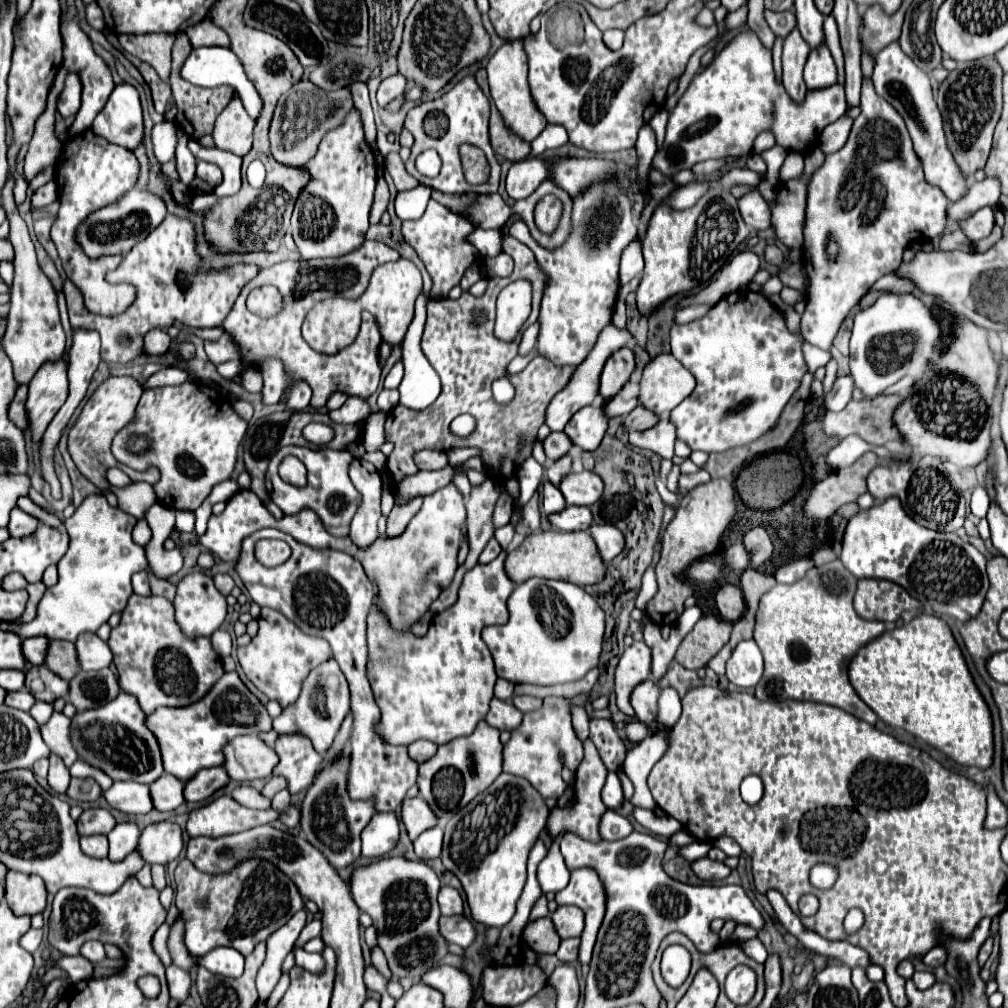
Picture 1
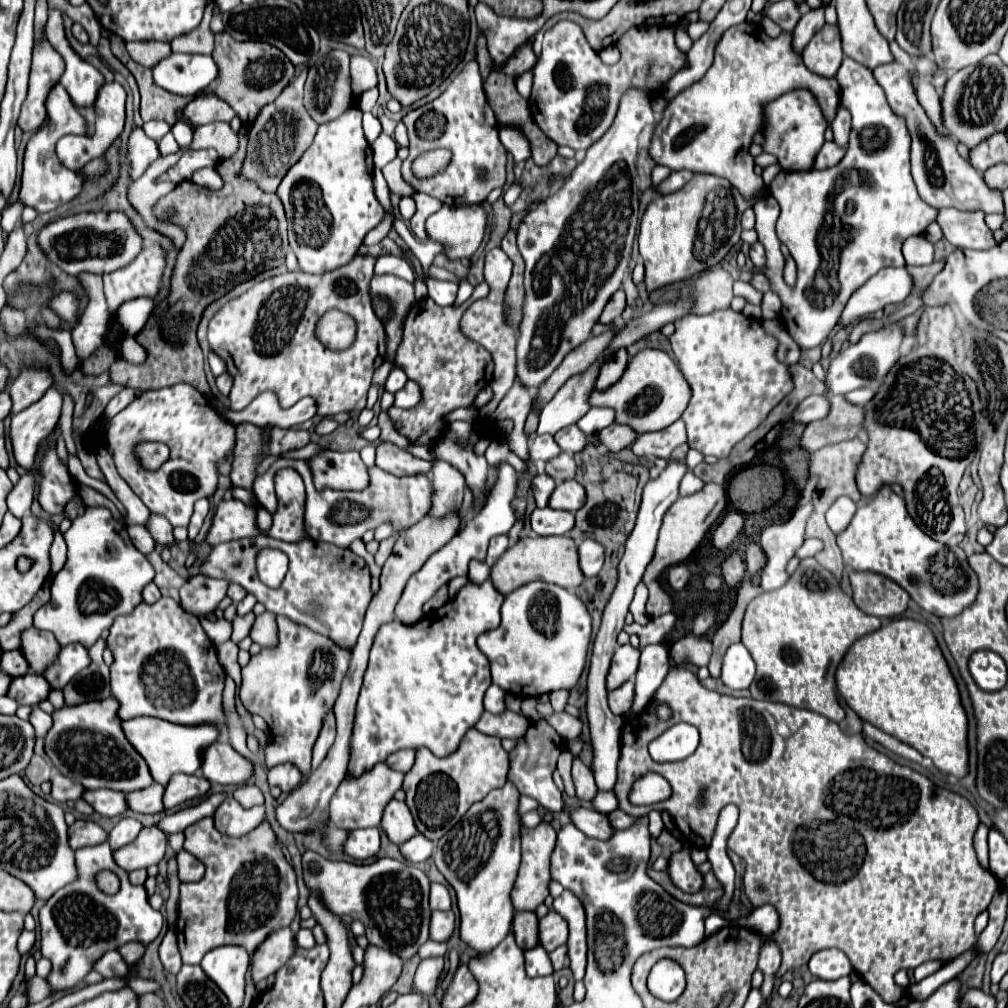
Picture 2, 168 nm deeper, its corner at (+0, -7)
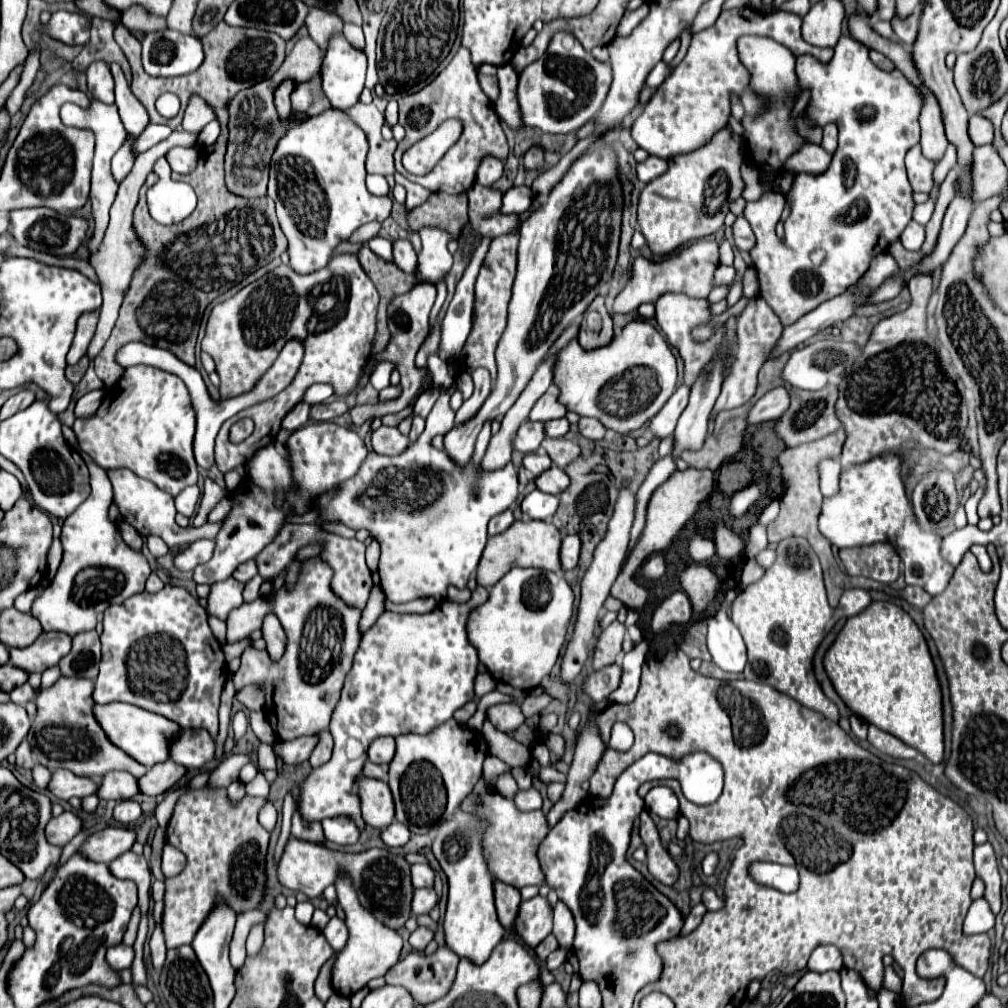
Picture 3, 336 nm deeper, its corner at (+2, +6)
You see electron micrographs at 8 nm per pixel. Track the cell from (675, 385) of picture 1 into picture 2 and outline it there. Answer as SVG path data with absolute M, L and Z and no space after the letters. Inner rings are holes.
M642 349L628 359L628 365L622 377L610 385L606 391L592 389L588 395L588 403L592 407L610 407L616 413L614 423L628 425L636 435L660 431L672 425L686 409L690 401L690 387L686 379L680 375L678 365L660 349Z

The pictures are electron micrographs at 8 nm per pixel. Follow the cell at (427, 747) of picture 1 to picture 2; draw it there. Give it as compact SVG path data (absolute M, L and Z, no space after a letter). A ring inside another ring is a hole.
M406 749L404 751L396 751L394 755L386 757L386 765L396 769L396 771L406 773L414 765L414 751L406 751Z

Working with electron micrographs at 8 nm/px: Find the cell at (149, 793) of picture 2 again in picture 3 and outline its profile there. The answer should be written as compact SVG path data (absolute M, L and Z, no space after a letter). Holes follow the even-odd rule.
M110 772L104 776L100 790L98 790L98 798L104 800L132 800L136 794L140 794L140 788L136 786L136 778L128 772Z

